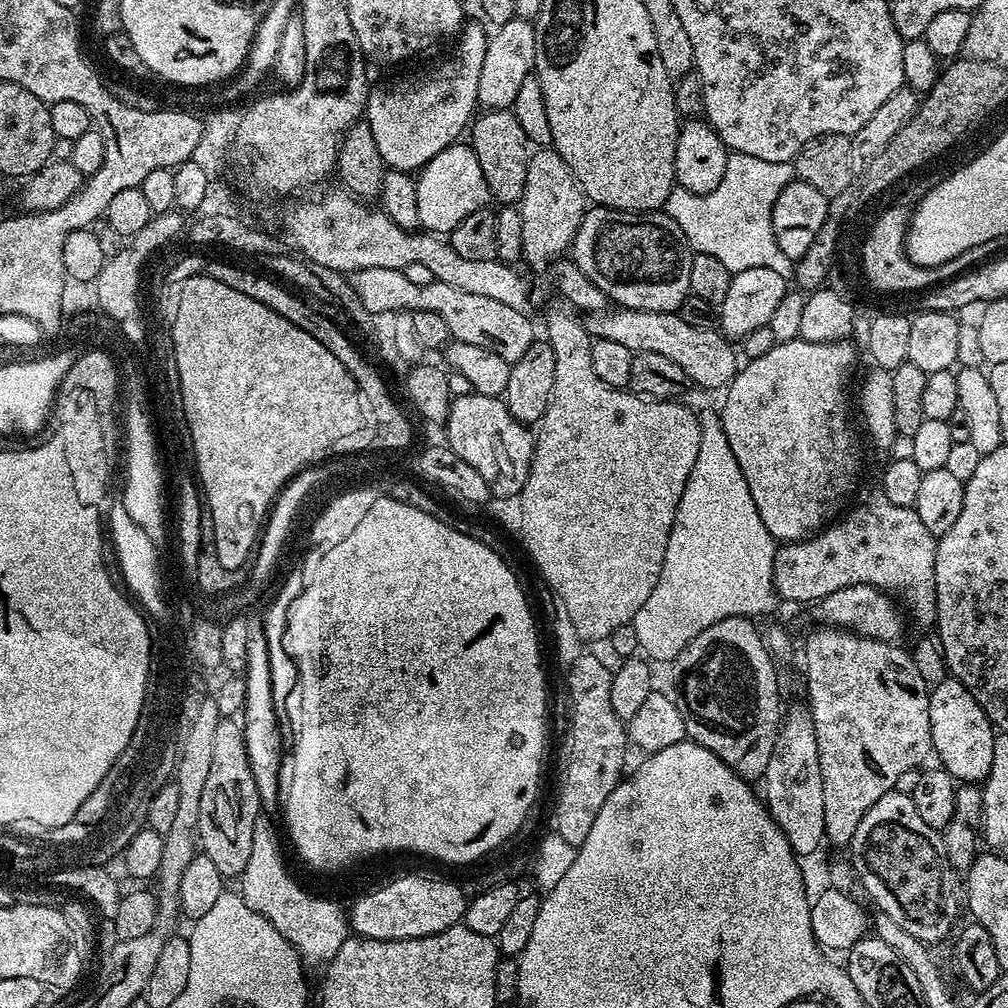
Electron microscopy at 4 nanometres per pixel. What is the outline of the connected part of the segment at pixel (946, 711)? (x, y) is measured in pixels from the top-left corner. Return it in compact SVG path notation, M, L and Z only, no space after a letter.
M947 678L931 689L930 734L932 752L937 756L939 767L945 768L953 780L965 784L979 785L987 780L998 739L994 725L982 706L972 697L972 691L961 680Z

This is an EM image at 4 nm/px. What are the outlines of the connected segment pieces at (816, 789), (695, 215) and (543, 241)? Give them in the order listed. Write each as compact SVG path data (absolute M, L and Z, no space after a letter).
M807 707L787 709L774 742L774 754L762 777L763 799L772 821L782 830L797 857L812 856L825 843L822 810L822 766L818 762L818 742L812 713Z
M734 152L726 162L726 174L722 174L722 182L718 182L710 194L699 196L685 188L673 187L663 211L674 218L674 222L678 222L682 234L688 239L689 248L718 258L718 262L722 262L722 266L729 268L733 274L750 270L751 267L770 267L788 278L793 275L794 264L786 258L786 254L782 254L782 250L778 250L772 229L772 207L778 194L793 178L794 168L789 162L762 162L762 158L750 158L750 154Z
M551 146L533 151L526 170L526 190L519 202L522 222L523 259L540 268L551 256L567 253L586 211L586 197L575 174Z

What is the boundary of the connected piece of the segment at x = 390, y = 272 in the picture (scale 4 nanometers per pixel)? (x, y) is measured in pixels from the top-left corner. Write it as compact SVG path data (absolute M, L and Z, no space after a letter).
M359 268L351 273L350 281L354 293L361 298L366 310L373 314L402 311L442 314L446 326L450 326L452 340L485 348L509 362L522 358L538 336L538 332L532 329L531 315L514 310L514 306L505 306L494 298L485 298L483 294L458 290L458 286L450 286L441 280L433 279L426 286L414 286L414 282L410 282L410 278L406 278L406 274L398 268Z

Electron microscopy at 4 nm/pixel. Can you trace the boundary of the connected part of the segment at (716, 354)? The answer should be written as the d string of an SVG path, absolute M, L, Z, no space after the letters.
M608 306L601 312L590 312L582 320L589 336L597 340L609 340L626 346L634 354L638 352L660 353L681 366L689 381L704 388L723 389L731 383L740 368L735 348L714 328L692 326L676 312L658 312Z

